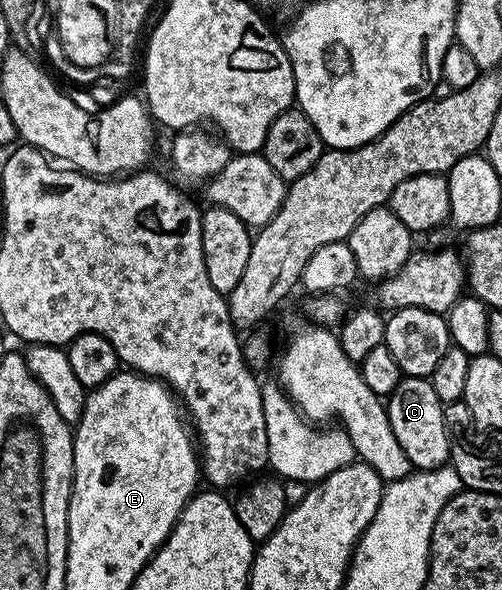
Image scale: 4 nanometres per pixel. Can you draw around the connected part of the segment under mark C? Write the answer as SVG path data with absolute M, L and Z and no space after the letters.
M419 376L402 378L393 395L388 397L387 411L391 430L395 438L399 438L399 446L403 446L403 454L407 454L409 463L414 469L440 468L450 463L445 409L428 378Z

